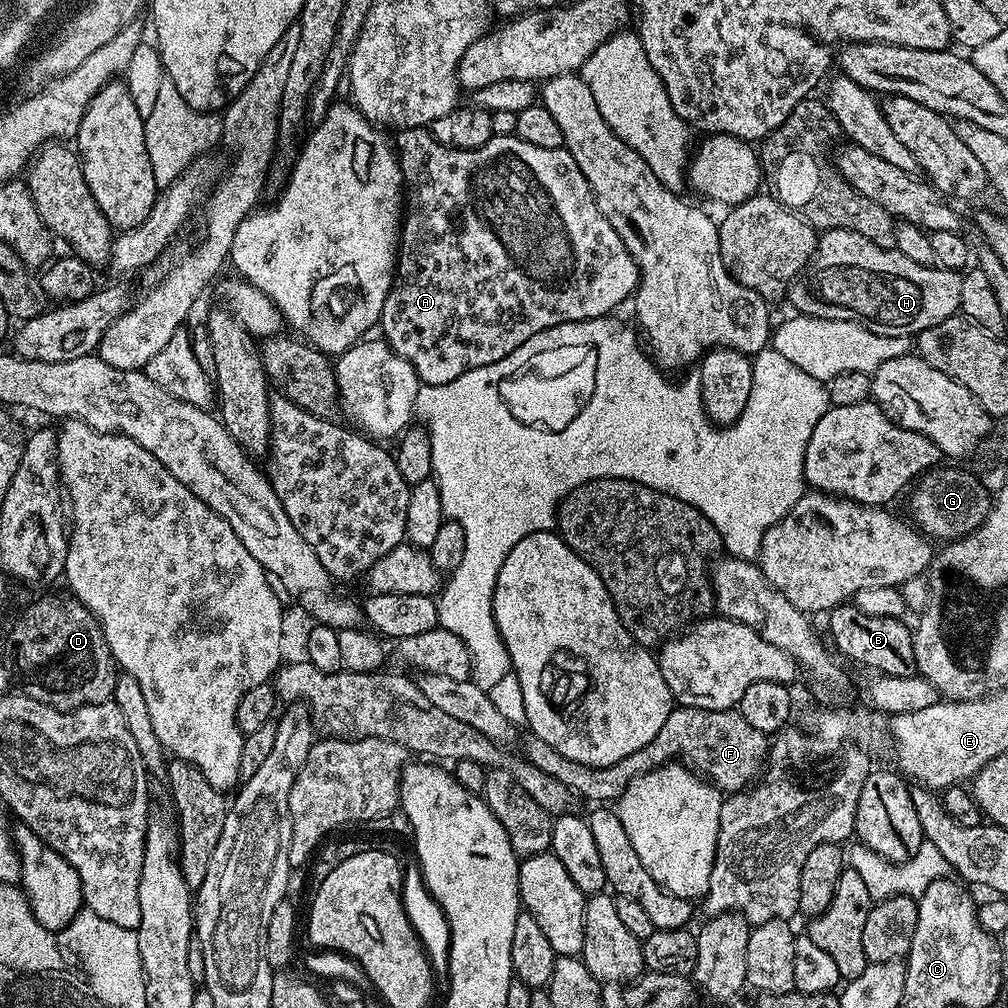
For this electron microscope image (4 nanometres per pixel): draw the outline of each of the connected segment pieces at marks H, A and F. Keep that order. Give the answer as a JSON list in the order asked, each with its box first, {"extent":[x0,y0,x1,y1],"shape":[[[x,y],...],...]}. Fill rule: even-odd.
[{"extent":[786,228,962,336],"shape":[[[829,228],[819,233],[816,254],[804,265],[799,276],[788,286],[786,300],[793,304],[801,316],[817,316],[827,320],[849,320],[866,326],[874,334],[906,336],[918,334],[938,322],[960,312],[962,298],[961,273],[939,266],[928,267],[911,261],[906,255],[888,246],[870,242],[854,230]]]},{"extent":[378,128,640,385],"shape":[[[405,128],[394,140],[394,147],[400,161],[400,172],[404,175],[404,191],[406,203],[402,208],[402,231],[400,234],[400,251],[396,258],[396,274],[392,278],[392,288],[388,292],[386,302],[382,306],[378,325],[383,339],[388,345],[418,374],[421,385],[445,384],[454,382],[462,374],[474,370],[478,366],[486,366],[490,362],[498,362],[506,358],[522,342],[534,338],[542,330],[550,330],[566,322],[579,320],[599,320],[612,314],[623,300],[631,301],[640,285],[640,271],[622,238],[606,222],[602,210],[598,210],[594,194],[582,174],[578,170],[578,162],[568,153],[567,148],[558,150],[542,150],[542,146],[530,146],[530,142],[522,142],[515,136],[492,136],[482,146],[474,150],[462,150],[442,146],[433,138],[428,128]]]},{"extent":[520,706,770,802],"shape":[[[676,706],[670,718],[666,718],[662,730],[658,730],[654,742],[642,746],[642,750],[630,754],[622,762],[614,762],[605,768],[586,766],[582,762],[574,762],[574,758],[566,758],[566,754],[558,754],[554,746],[542,742],[542,738],[538,738],[538,734],[531,730],[525,731],[520,744],[524,747],[523,759],[538,766],[542,774],[550,774],[550,778],[562,782],[569,793],[576,795],[577,792],[584,800],[596,800],[592,802],[615,802],[639,776],[679,760],[711,780],[721,793],[745,791],[765,767],[770,740],[762,730],[754,730],[754,726],[742,718],[739,710],[702,710]]]}]

